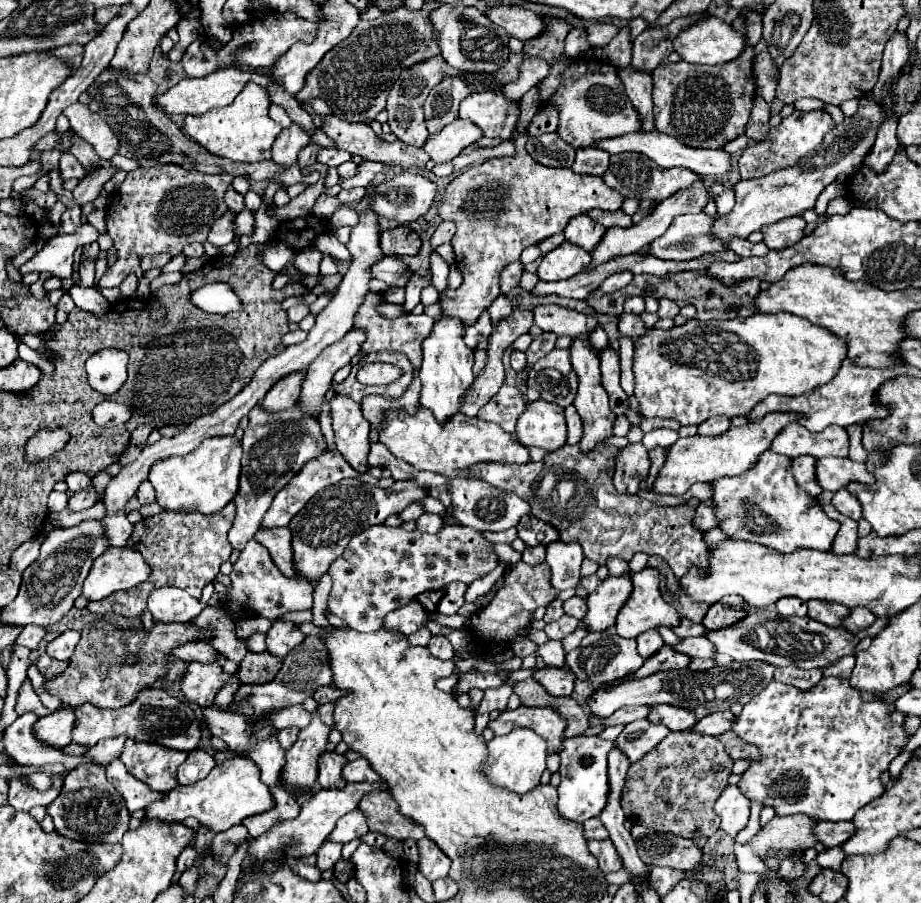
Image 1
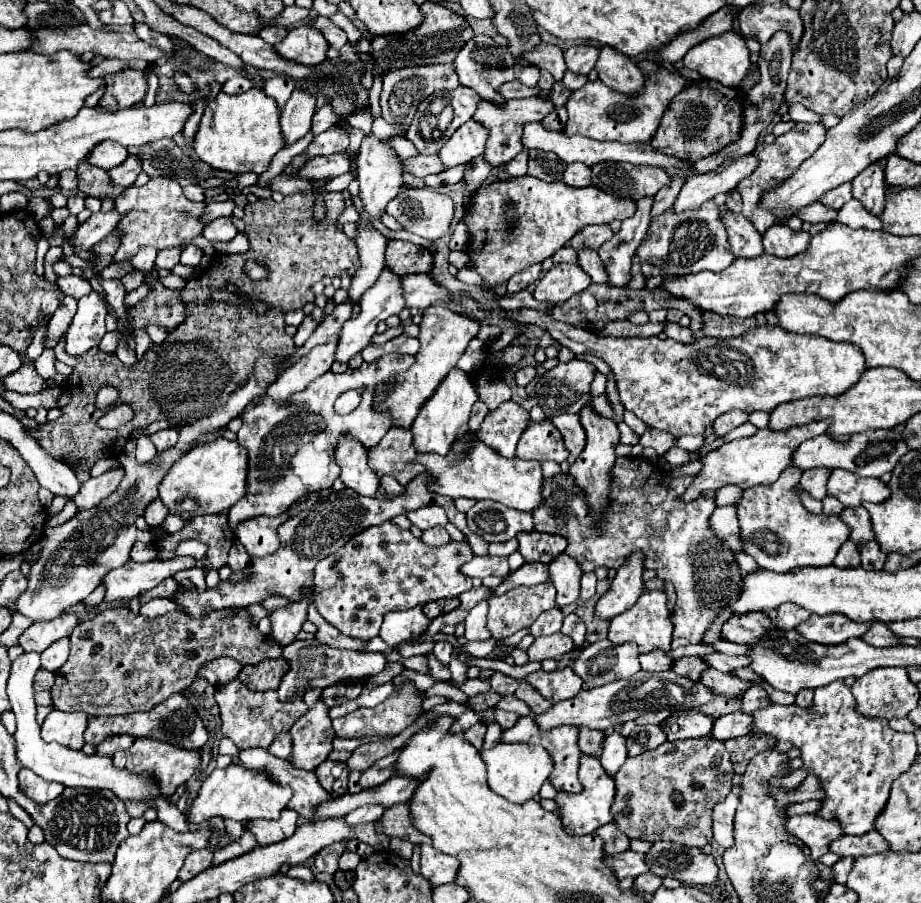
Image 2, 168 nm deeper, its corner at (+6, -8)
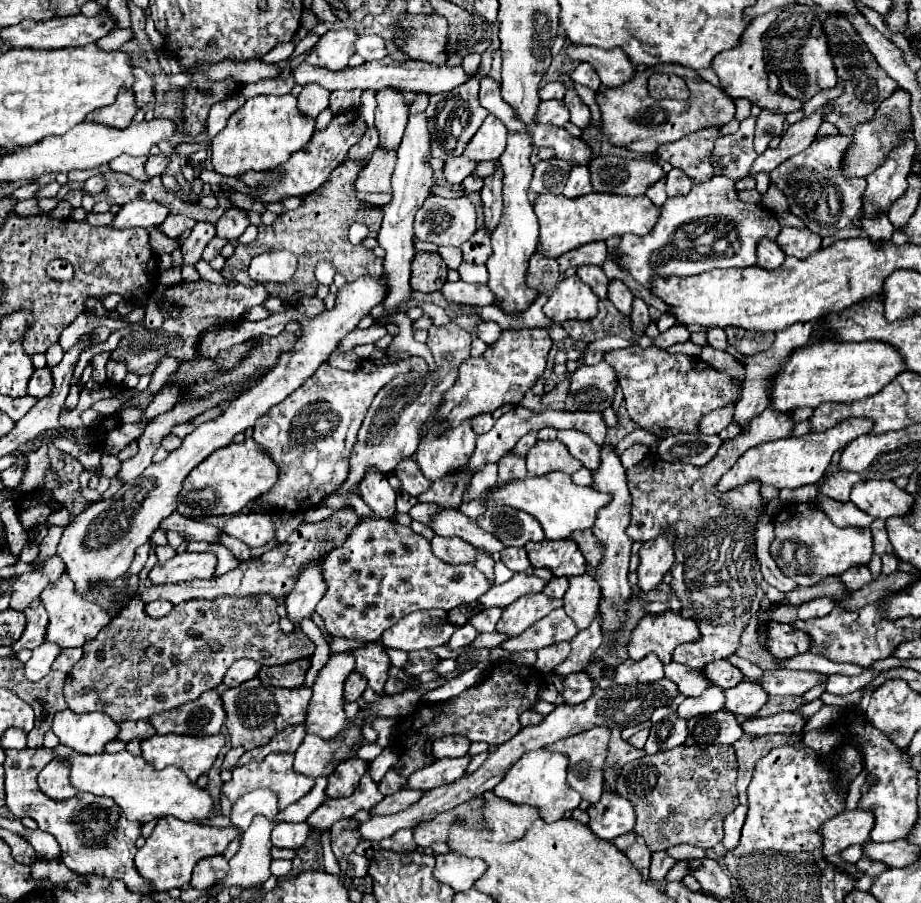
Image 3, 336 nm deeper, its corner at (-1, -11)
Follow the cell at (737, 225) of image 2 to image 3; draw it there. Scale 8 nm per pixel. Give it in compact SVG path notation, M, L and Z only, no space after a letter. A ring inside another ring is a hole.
M761 239L757 243L757 265L763 269L777 269L785 259L785 253L779 249L779 245L775 241L769 239Z

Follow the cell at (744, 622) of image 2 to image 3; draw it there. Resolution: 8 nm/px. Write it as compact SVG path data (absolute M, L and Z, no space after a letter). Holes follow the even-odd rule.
M767 621L765 629L765 649L779 659L793 657L799 653L805 653L809 649L809 635L803 631L797 631L791 625L783 625L777 621Z

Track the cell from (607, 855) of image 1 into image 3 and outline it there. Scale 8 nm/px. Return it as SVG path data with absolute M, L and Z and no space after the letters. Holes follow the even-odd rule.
M663 851L653 853L651 867L649 867L649 879L651 879L651 881L661 881L675 863L677 863L677 861L675 861L673 857L669 857L667 853L663 853Z

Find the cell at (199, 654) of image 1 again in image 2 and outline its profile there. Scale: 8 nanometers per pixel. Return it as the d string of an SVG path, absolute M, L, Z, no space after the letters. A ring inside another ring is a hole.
M216 658L214 662L210 662L210 666L202 668L200 676L206 678L214 686L222 686L222 684L230 684L232 680L236 680L242 668L244 666L236 662L234 658Z

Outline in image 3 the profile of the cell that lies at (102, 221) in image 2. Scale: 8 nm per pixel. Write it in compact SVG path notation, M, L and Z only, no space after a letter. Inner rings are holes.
M131 201L115 213L113 221L109 223L111 229L131 229L131 227L157 227L169 215L167 207L155 201Z

